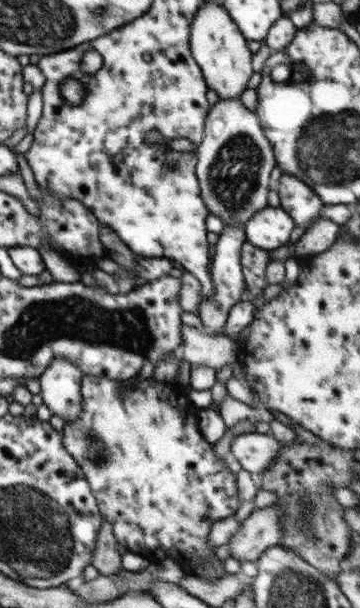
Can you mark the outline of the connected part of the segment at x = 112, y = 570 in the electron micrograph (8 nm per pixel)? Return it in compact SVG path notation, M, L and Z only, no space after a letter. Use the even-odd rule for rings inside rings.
M105 521L98 532L91 564L102 575L113 578L122 570L121 554L118 552L118 542L116 542L115 535L113 534L112 524Z

